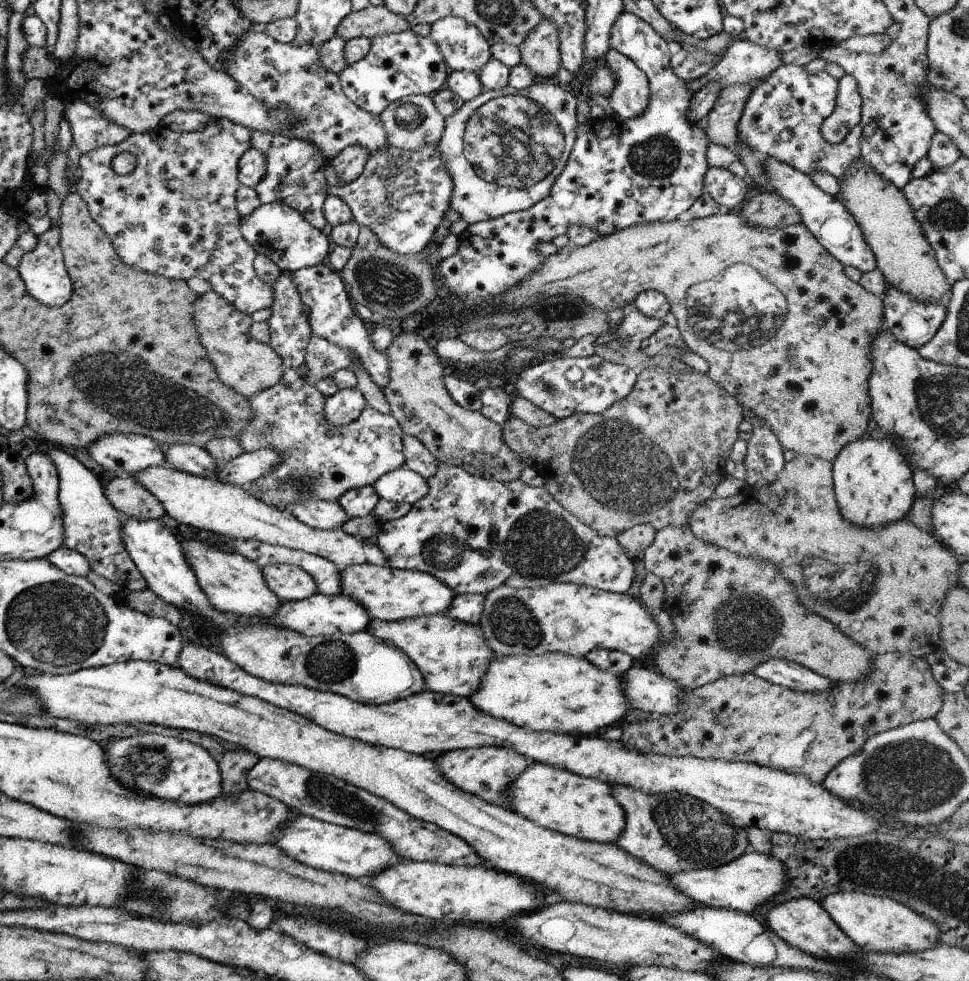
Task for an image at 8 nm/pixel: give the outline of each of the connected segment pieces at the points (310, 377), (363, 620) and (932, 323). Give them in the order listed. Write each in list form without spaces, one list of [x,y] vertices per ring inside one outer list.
[[[310,336],[306,346],[306,382],[311,386],[318,384],[338,370],[354,370],[354,364],[361,364],[354,351],[340,348],[332,342]]]
[[[318,593],[296,602],[282,601],[282,606],[276,610],[276,614],[270,620],[262,622],[272,624],[272,626],[285,627],[288,630],[298,632],[298,634],[304,634],[304,636],[325,635],[329,637],[337,633],[346,635],[366,632],[366,628],[370,626],[370,622],[374,622],[374,618],[368,616],[364,606],[360,606],[356,600],[346,596],[346,594],[325,596]]]
[[[888,285],[883,299],[884,322],[882,322],[882,331],[889,331],[892,338],[896,338],[898,342],[918,351],[920,346],[930,342],[945,322],[946,303],[947,299],[941,302],[932,302],[932,304],[930,302],[918,302],[912,296]]]

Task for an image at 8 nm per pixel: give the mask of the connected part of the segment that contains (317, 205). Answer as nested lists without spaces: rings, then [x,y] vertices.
[[[258,130],[252,131],[250,143],[251,148],[260,150],[266,158],[266,174],[253,189],[260,202],[286,204],[296,210],[313,228],[322,231],[327,223],[322,206],[328,195],[328,184],[324,174],[327,165],[320,156],[320,150],[306,140]]]

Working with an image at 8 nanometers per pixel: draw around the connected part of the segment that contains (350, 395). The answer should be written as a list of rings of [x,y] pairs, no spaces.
[[[358,388],[339,389],[327,398],[323,422],[328,427],[340,428],[358,420],[362,410],[367,408],[366,398]]]

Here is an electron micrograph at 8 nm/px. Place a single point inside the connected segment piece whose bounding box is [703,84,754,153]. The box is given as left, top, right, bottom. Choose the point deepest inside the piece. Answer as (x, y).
(720, 126)

